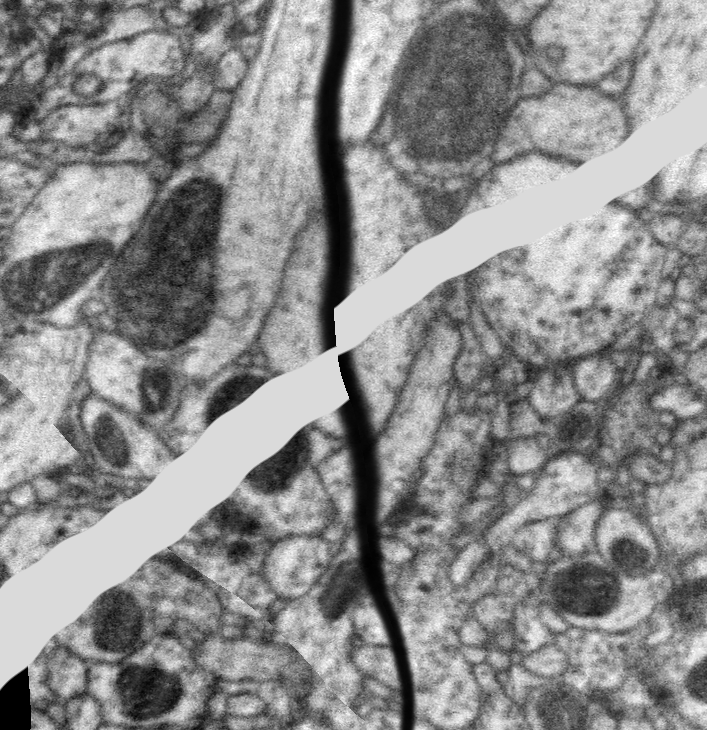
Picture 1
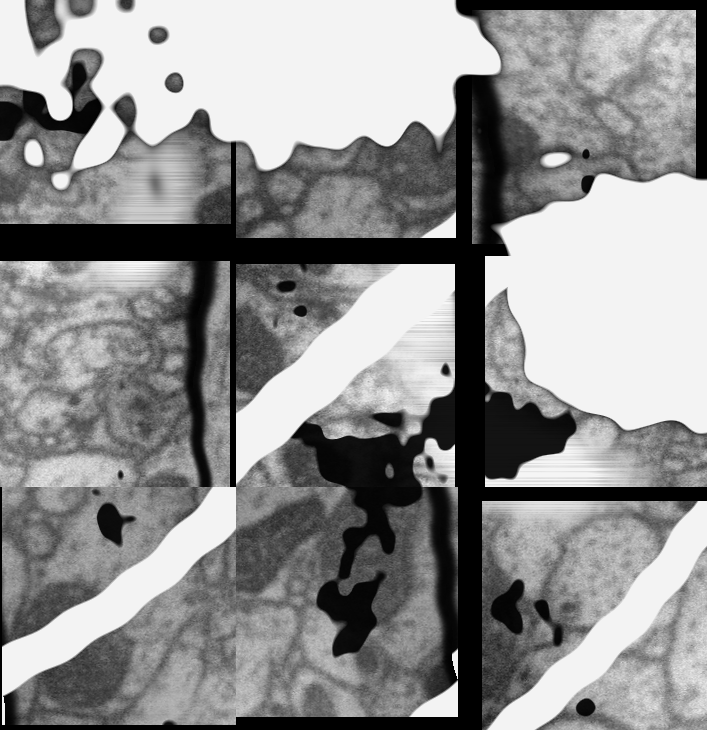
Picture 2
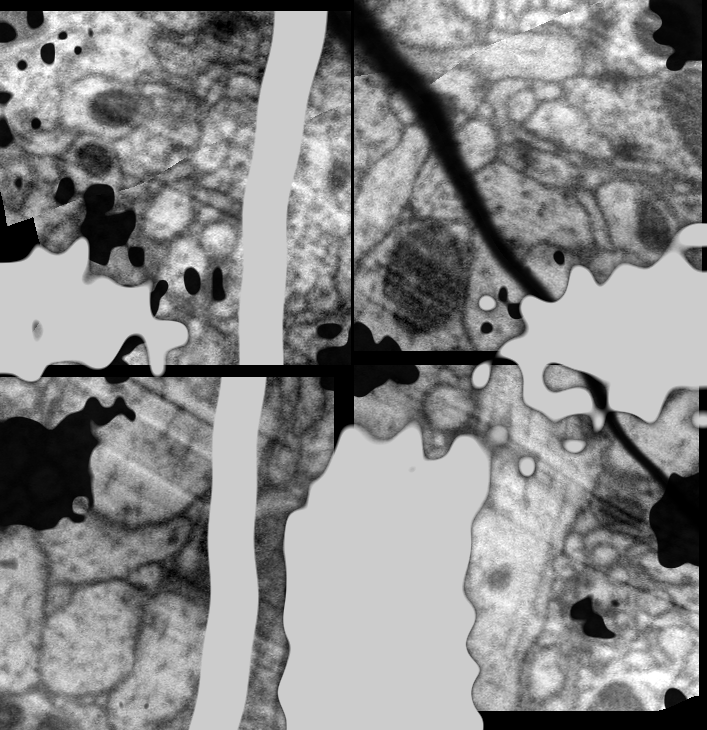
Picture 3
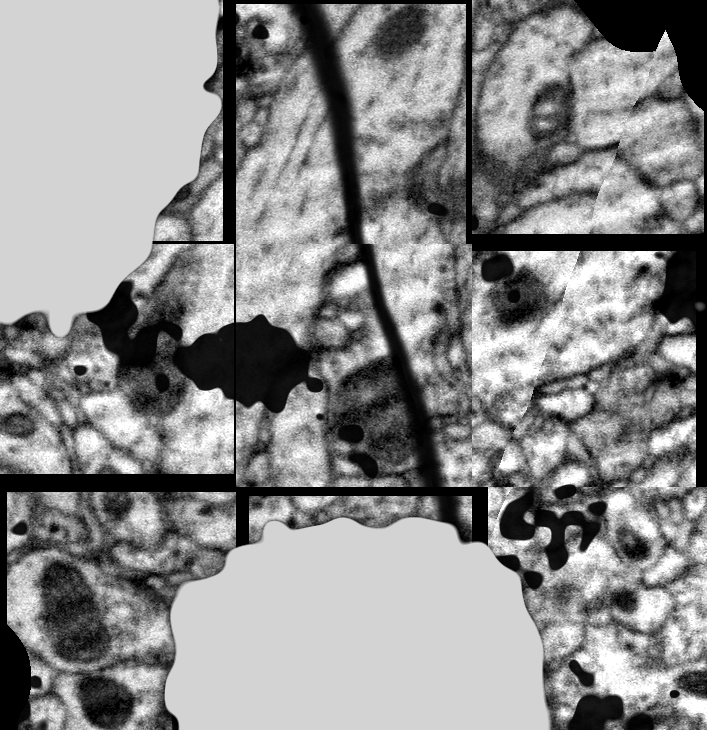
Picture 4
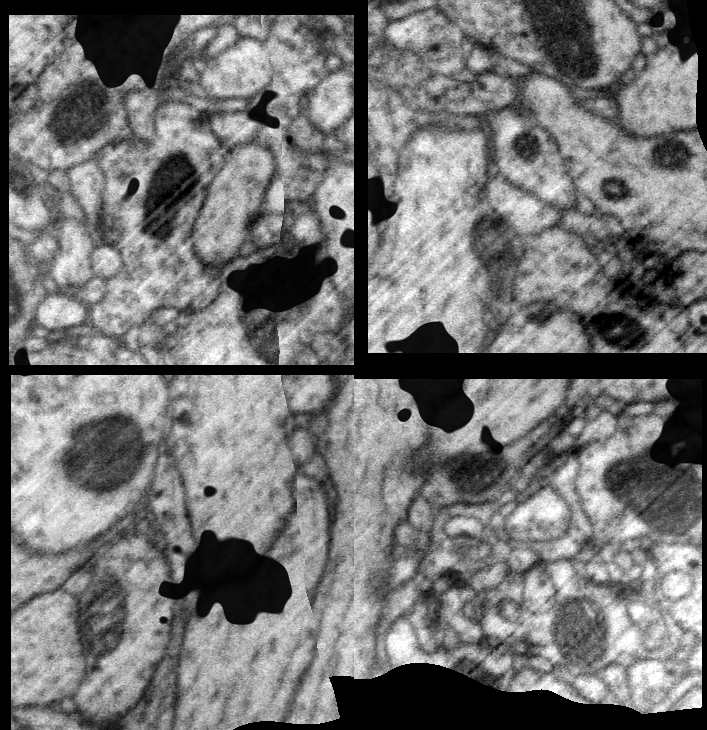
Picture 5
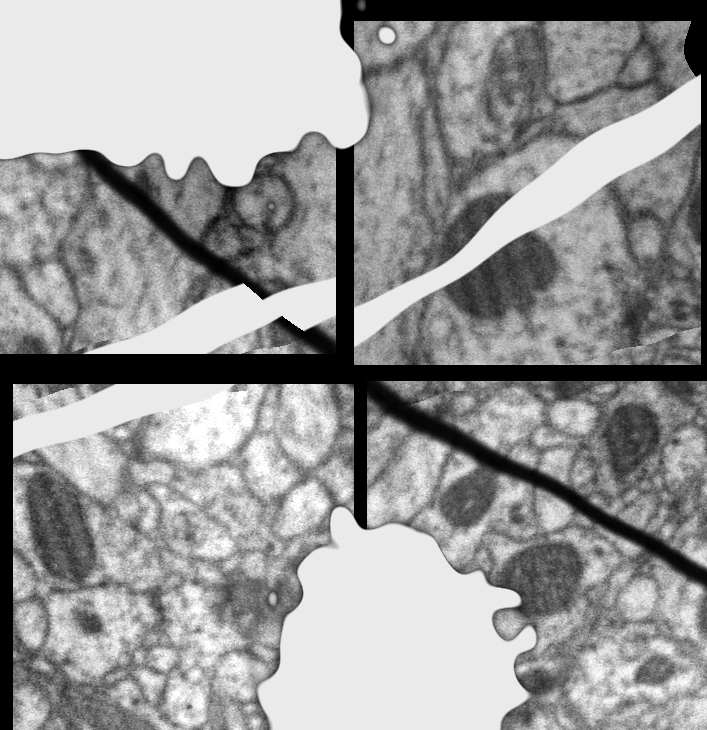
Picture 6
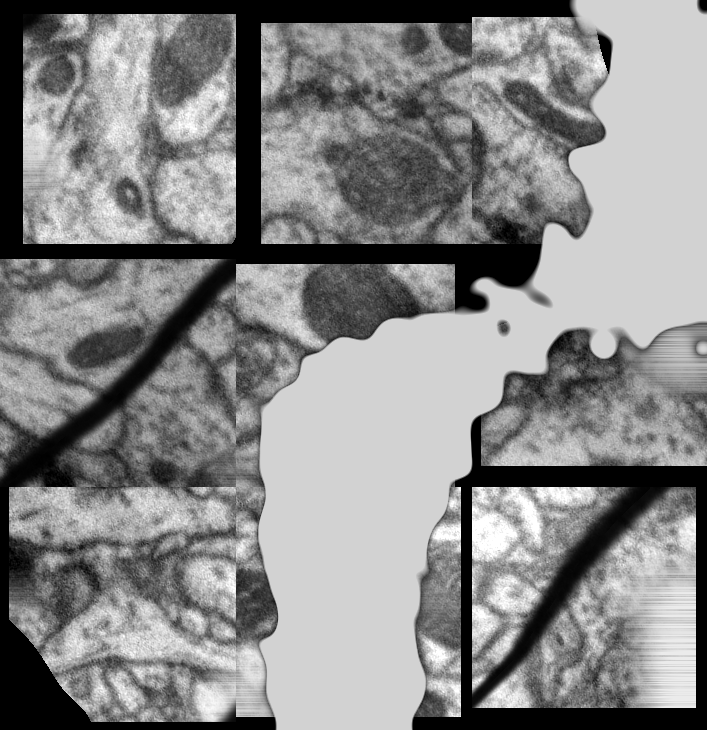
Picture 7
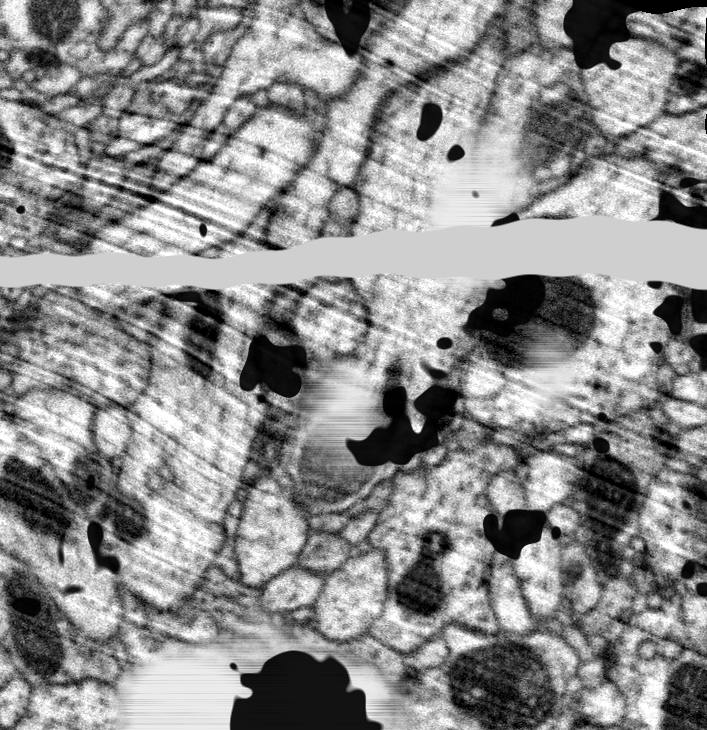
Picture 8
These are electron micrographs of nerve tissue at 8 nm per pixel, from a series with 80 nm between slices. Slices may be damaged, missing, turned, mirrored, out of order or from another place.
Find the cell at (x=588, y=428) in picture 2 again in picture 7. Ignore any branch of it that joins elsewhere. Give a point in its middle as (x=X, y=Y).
(x=257, y=662)

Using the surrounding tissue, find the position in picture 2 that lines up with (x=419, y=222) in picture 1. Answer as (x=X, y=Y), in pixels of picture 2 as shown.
(x=185, y=500)

